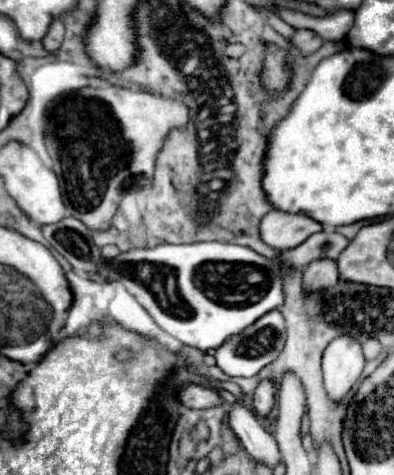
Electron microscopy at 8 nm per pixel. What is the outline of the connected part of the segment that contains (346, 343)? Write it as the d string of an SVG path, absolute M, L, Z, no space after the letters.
M344 334L334 338L322 356L324 386L332 400L340 400L358 380L364 368L362 346L356 338Z

